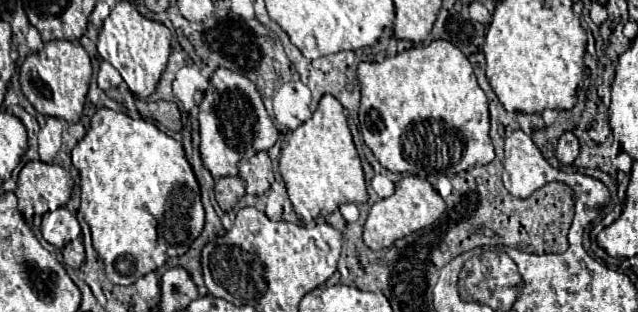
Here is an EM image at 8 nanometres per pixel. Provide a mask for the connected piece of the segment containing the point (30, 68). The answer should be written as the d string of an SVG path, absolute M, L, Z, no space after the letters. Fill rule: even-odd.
M51 40L43 50L29 54L19 70L19 82L25 98L43 116L55 116L67 122L79 122L91 80L91 60L79 42Z

